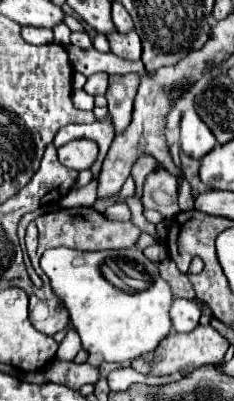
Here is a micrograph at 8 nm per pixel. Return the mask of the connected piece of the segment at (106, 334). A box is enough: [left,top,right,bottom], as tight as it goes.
[40,248,172,362]

